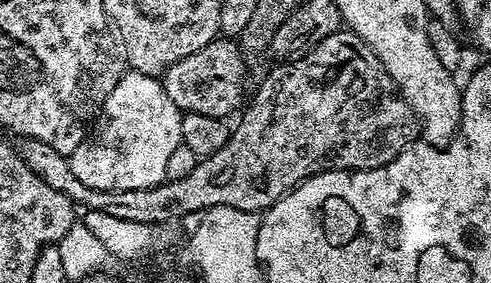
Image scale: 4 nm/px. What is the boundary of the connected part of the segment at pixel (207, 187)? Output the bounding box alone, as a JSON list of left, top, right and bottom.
[18,31,420,226]

